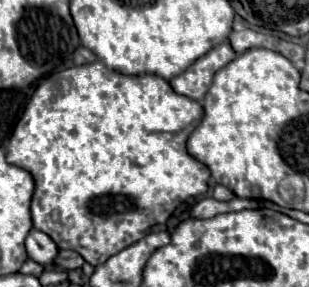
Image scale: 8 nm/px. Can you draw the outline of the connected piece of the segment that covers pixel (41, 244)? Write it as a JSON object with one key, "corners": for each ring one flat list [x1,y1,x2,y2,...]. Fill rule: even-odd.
{"corners":[[32,229,26,237,26,251,28,251,28,257,34,259,36,263,50,265,58,253,58,247,46,233]]}

